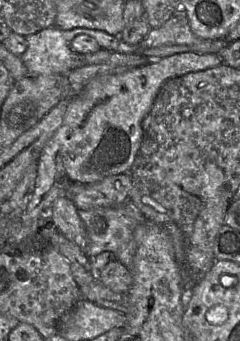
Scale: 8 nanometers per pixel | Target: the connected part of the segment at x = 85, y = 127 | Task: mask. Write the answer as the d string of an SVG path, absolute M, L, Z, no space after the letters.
M184 52L153 60L123 73L103 74L90 80L78 94L70 98L61 126L41 150L37 162L35 189L28 207L21 216L22 223L31 225L47 216L54 201L59 197L71 199L84 187L107 176L130 173L142 142L142 122L162 85L169 79L214 68L222 63L220 56L216 54Z

